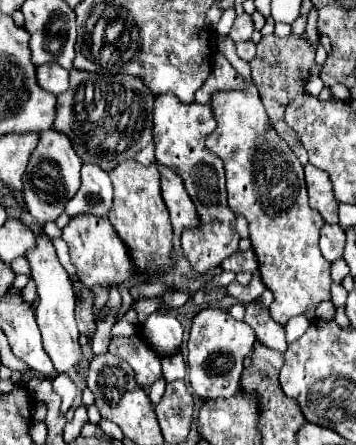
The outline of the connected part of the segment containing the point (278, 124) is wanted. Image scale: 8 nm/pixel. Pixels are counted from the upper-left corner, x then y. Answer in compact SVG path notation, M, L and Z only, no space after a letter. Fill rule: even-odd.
M267 35L257 43L257 55L251 61L251 79L259 89L259 97L267 109L267 117L273 125L273 129L277 131L277 135L281 139L285 139L293 153L297 155L297 159L301 161L301 165L307 163L307 151L303 149L303 145L297 139L297 133L293 129L289 129L289 125L285 125L283 121L283 113L289 101L293 101L295 97L303 95L303 85L309 79L309 67L315 65L315 51L311 49L309 41L303 37L277 37L277 35Z

